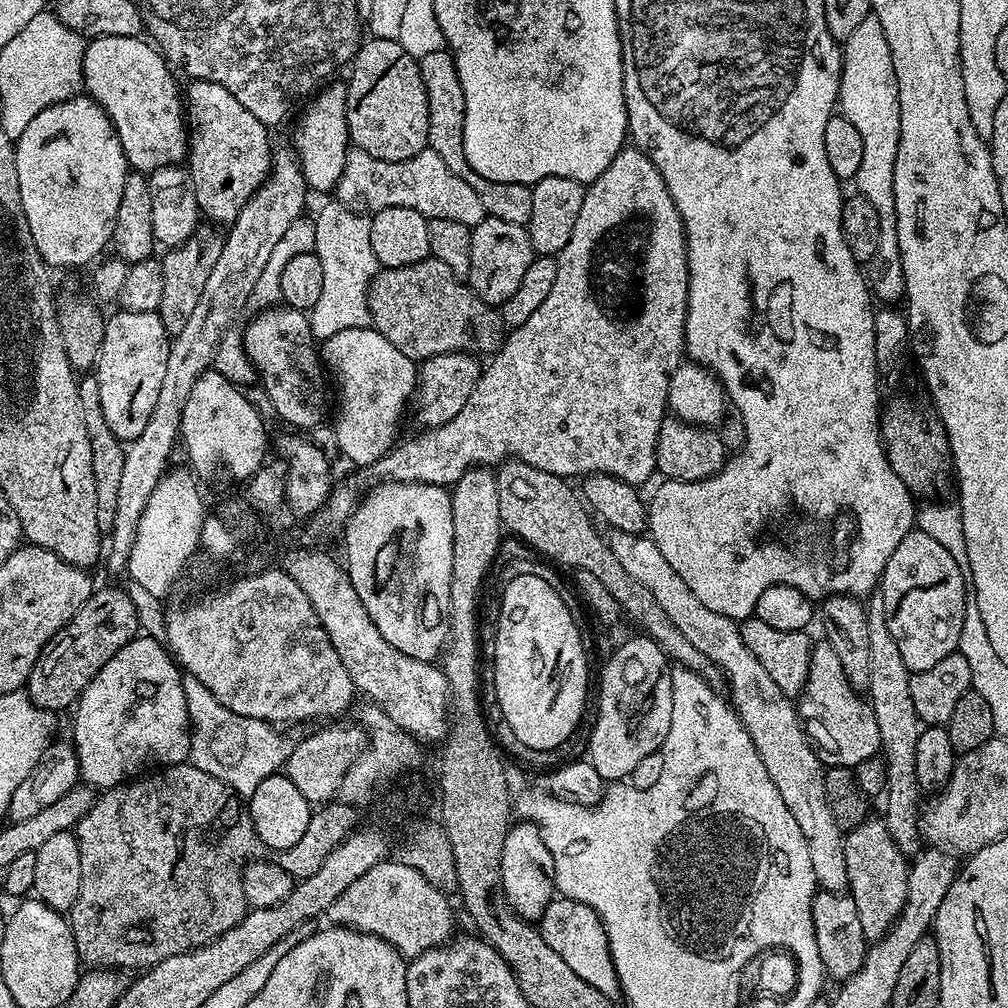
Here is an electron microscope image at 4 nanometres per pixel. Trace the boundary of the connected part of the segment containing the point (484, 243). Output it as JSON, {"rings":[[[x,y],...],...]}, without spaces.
{"rings":[[[485,215],[482,222],[478,222],[472,229],[470,238],[470,274],[466,283],[482,302],[499,306],[518,290],[526,269],[534,259],[532,243],[527,227],[514,222],[502,222],[502,218]]]}

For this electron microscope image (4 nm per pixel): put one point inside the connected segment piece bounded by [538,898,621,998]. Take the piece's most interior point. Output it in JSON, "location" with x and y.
{"location":[572,929]}

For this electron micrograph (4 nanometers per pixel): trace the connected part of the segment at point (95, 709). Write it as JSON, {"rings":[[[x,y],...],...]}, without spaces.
{"rings":[[[137,635],[136,639],[122,646],[122,650],[118,650],[102,670],[98,670],[74,708],[76,717],[72,720],[70,740],[75,745],[80,763],[79,779],[96,790],[118,786],[139,777],[153,766],[183,764],[192,750],[186,694],[182,690],[184,676],[171,651],[161,641],[160,645],[144,635]]]}

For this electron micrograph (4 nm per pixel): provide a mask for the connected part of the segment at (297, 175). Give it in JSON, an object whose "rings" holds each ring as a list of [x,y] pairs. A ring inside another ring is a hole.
{"rings":[[[277,147],[272,153],[272,169],[268,171],[266,182],[242,206],[238,218],[227,229],[222,255],[214,262],[214,270],[210,270],[210,278],[202,290],[198,302],[186,327],[178,330],[178,334],[170,340],[170,358],[166,358],[166,375],[158,390],[158,402],[146,422],[146,430],[138,434],[125,447],[122,482],[118,487],[118,508],[114,512],[114,524],[106,540],[106,560],[112,572],[123,573],[130,558],[131,547],[134,546],[135,531],[138,520],[150,501],[150,494],[158,486],[158,482],[169,471],[168,459],[172,456],[172,447],[177,447],[180,440],[180,423],[182,410],[186,410],[186,402],[190,398],[190,390],[194,382],[204,372],[213,367],[213,360],[219,350],[223,336],[233,327],[236,315],[244,308],[244,303],[253,299],[255,283],[266,267],[274,246],[282,234],[289,229],[295,219],[303,217],[304,203],[310,197],[310,189],[302,174],[300,158],[296,149]]]}

